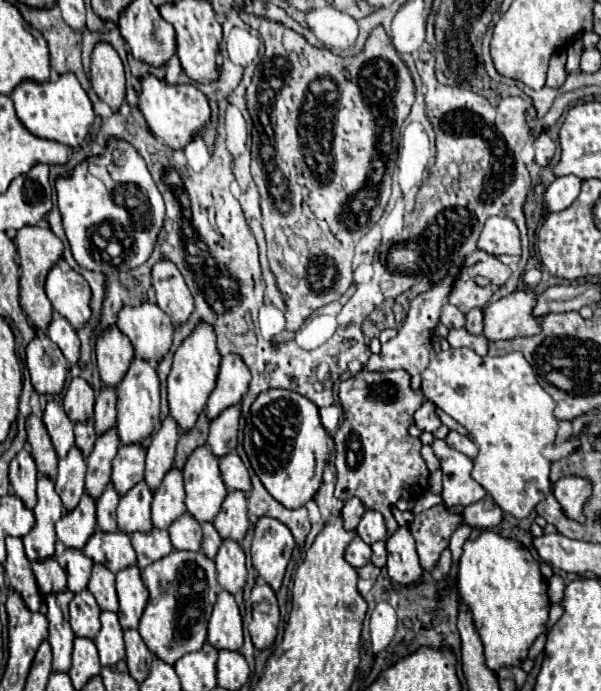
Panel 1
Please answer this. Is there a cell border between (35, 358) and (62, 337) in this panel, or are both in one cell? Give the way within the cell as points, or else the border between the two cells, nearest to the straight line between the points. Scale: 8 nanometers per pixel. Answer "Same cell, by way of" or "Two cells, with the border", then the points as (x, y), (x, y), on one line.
Two cells, with the border (45, 334), (60, 348), (61, 353), (64, 354), (68, 361), (69, 367)

